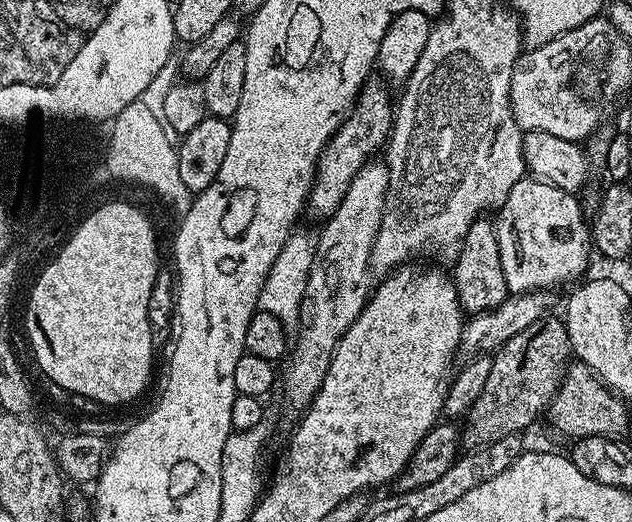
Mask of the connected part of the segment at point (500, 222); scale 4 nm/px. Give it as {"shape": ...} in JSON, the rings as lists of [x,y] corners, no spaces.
{"shape":[[[536,178],[520,180],[511,186],[511,194],[507,194],[501,203],[495,223],[499,238],[499,262],[503,262],[503,278],[507,278],[510,293],[554,290],[568,280],[576,281],[586,275],[585,267],[589,264],[591,253],[591,228],[587,223],[586,209],[574,193],[559,190],[559,186],[551,186]]]}

